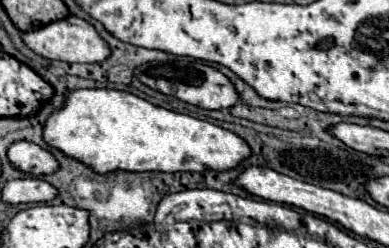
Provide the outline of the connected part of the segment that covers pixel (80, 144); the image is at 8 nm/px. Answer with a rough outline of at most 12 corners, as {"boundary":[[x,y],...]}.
{"boundary":[[76,90],[44,140],[98,174],[232,170],[238,134]]}

